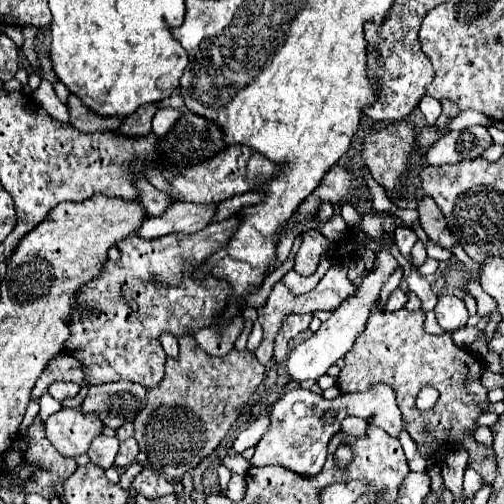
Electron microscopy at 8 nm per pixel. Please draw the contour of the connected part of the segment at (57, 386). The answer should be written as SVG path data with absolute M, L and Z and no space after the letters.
M53 383L49 385L47 393L57 399L57 401L63 401L63 399L69 399L69 397L75 397L79 393L79 385L77 383Z

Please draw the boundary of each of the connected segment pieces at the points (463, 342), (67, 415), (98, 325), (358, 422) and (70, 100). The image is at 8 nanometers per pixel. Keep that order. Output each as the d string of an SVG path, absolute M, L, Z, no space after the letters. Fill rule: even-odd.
M461 327L461 329L457 329L457 331L453 331L453 341L455 341L455 345L459 345L461 349L471 349L471 343L477 339L477 337L481 337L483 335L483 331L479 331L479 329L475 329L475 327Z
M61 409L57 413L53 413L47 421L45 421L45 435L51 441L51 445L63 455L63 457L75 457L81 453L87 453L91 441L101 433L101 421L89 413L83 415L79 409Z
M229 217L221 223L211 223L193 235L165 235L151 241L129 235L117 243L121 259L117 263L107 259L103 263L101 275L83 285L77 291L75 299L75 307L85 305L89 313L81 313L81 321L71 325L71 337L65 345L65 351L71 353L71 357L75 357L85 367L85 383L93 385L125 379L143 387L155 387L163 379L167 355L159 343L159 335L163 331L171 331L175 337L181 337L185 333L191 333L193 329L211 327L227 305L227 299L231 295L231 287L227 285L227 281L217 281L217 277L209 275L205 279L195 279L193 267L203 263L213 251L225 247L231 235L237 231L237 225L237 217ZM129 301L135 301L137 309L131 309Z
M345 418L341 424L341 431L357 439L366 435L368 424L361 418Z
M75 95L67 97L69 123L81 133L97 133L97 131L117 131L121 121L119 117L97 117L91 113Z

